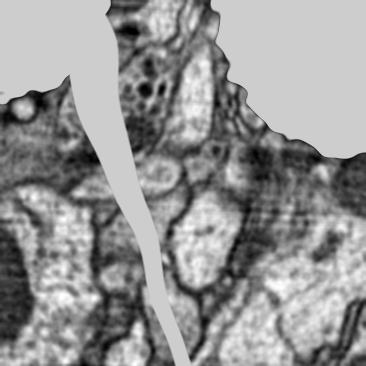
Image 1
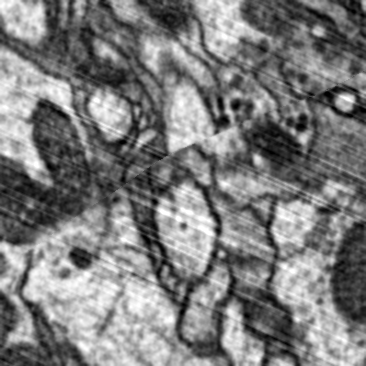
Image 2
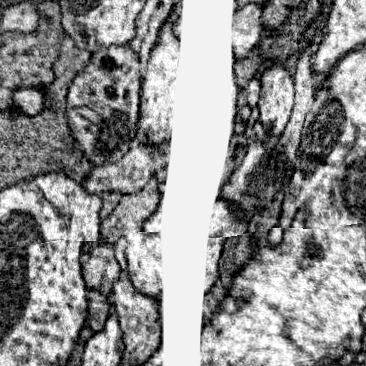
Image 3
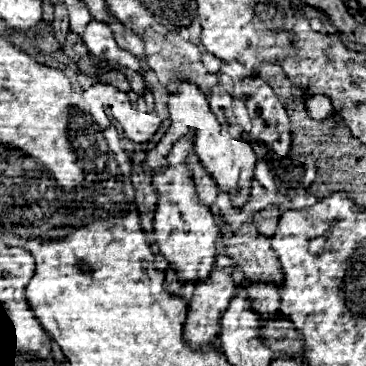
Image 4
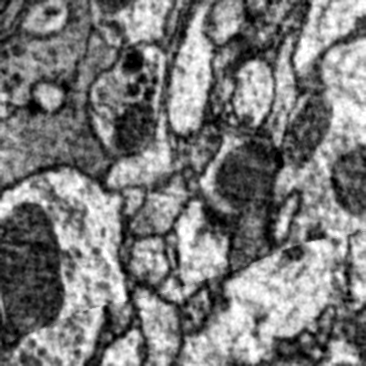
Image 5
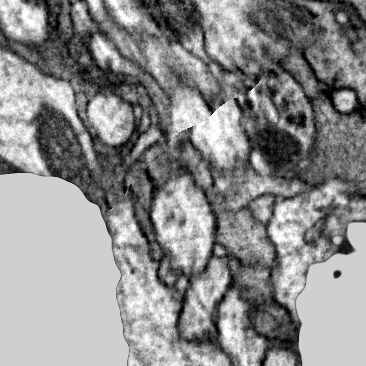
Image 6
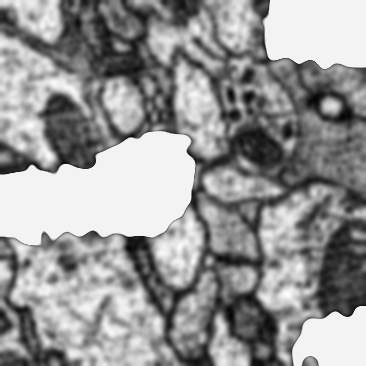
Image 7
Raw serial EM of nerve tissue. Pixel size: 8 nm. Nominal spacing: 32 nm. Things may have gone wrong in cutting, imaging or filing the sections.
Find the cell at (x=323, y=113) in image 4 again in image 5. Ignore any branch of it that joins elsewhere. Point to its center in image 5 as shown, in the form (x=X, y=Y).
(x=48, y=97)

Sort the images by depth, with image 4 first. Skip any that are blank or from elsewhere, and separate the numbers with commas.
4, 6, 2, 7, 1, 3, 5

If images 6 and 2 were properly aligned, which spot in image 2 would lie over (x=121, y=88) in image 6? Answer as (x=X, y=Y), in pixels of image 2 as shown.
(x=120, y=86)

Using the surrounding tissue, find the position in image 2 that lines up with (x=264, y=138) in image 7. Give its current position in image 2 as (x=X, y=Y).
(x=276, y=132)

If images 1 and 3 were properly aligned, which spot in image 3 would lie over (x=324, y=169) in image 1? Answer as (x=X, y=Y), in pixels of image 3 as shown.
(x=328, y=174)

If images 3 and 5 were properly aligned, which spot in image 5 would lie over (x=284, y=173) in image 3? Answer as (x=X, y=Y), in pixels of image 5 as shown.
(x=267, y=168)

